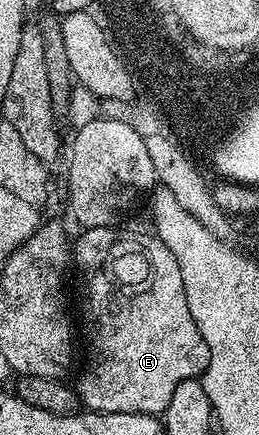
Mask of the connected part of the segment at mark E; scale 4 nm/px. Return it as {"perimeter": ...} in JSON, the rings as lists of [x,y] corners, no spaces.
{"perimeter":[[[116,226],[112,227],[87,227],[80,233],[81,236],[74,238],[71,243],[71,263],[77,271],[81,274],[81,319],[85,322],[85,335],[89,338],[89,360],[85,363],[85,372],[78,377],[77,383],[75,382],[75,390],[80,399],[88,410],[102,411],[103,413],[143,413],[144,415],[160,416],[167,409],[167,405],[171,405],[171,396],[175,394],[175,388],[183,385],[183,381],[188,379],[195,379],[204,376],[207,365],[209,364],[209,350],[207,349],[207,341],[203,341],[203,333],[199,333],[199,325],[195,325],[195,317],[191,317],[191,313],[187,309],[187,293],[183,289],[183,273],[179,273],[179,261],[175,261],[175,257],[171,253],[171,249],[167,249],[167,245],[163,245],[160,239],[149,235],[136,235],[133,231],[117,231]]]}

